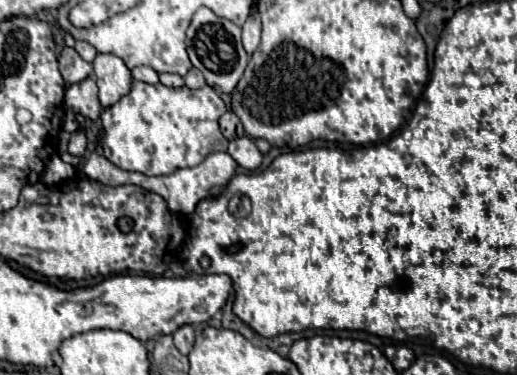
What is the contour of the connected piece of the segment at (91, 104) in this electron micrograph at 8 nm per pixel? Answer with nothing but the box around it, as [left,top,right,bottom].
[65,78,101,120]

